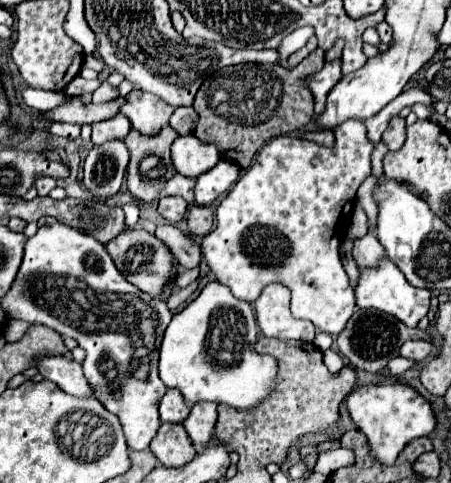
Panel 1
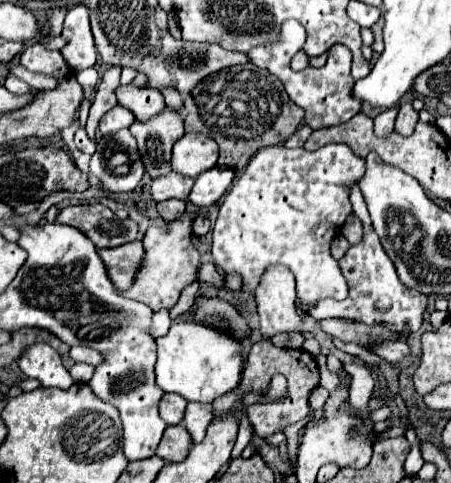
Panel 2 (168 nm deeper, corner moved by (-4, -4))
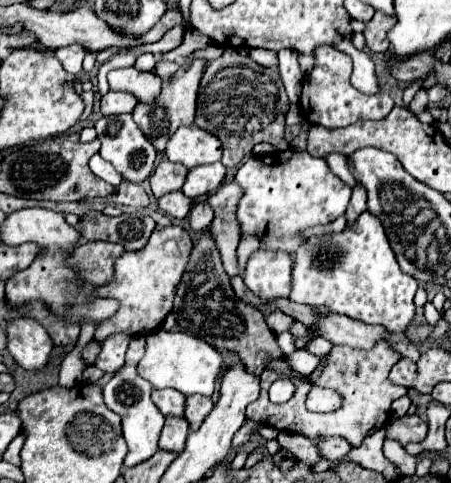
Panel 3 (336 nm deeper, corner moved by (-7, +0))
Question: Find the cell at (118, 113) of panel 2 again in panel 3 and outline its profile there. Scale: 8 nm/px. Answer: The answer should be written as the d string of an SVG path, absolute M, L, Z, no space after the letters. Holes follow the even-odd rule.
M109 91L101 99L101 115L121 115L121 113L131 113L137 105L137 99L131 93L125 91Z

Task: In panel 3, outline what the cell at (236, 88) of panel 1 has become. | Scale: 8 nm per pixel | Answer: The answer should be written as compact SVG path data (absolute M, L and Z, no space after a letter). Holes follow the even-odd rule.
M227 47L219 59L207 61L197 95L195 125L211 131L223 143L221 163L231 169L237 167L257 143L267 141L281 147L287 109L289 99L279 73Z

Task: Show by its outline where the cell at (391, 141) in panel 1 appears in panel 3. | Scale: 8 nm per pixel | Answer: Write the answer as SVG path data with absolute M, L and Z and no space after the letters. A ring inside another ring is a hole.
M419 89L419 93L409 103L409 109L411 109L413 115L419 115L419 113L423 113L427 109L427 93L425 93L425 89Z

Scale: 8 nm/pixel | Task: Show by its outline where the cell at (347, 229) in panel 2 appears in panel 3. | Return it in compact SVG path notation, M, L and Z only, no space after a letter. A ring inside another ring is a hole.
M357 185L353 189L353 195L351 195L351 201L349 201L349 207L347 207L347 223L355 223L355 219L367 209L367 193L361 185Z

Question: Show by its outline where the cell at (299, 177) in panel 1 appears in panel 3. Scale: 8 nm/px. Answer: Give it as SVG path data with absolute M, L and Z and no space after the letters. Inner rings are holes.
M289 149L283 155L265 155L265 157L249 157L237 171L235 183L243 189L237 207L237 223L241 235L253 235L259 239L263 249L269 251L285 251L295 255L295 251L307 241L301 233L315 227L325 225L341 217L347 209L351 187L347 187L329 167L323 157L313 157L307 151L293 151Z

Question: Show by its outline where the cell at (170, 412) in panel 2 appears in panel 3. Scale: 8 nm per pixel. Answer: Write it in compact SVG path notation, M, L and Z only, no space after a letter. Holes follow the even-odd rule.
M155 389L151 399L165 417L169 417L169 415L183 417L183 411L185 411L185 395L183 393L175 391L175 389Z

